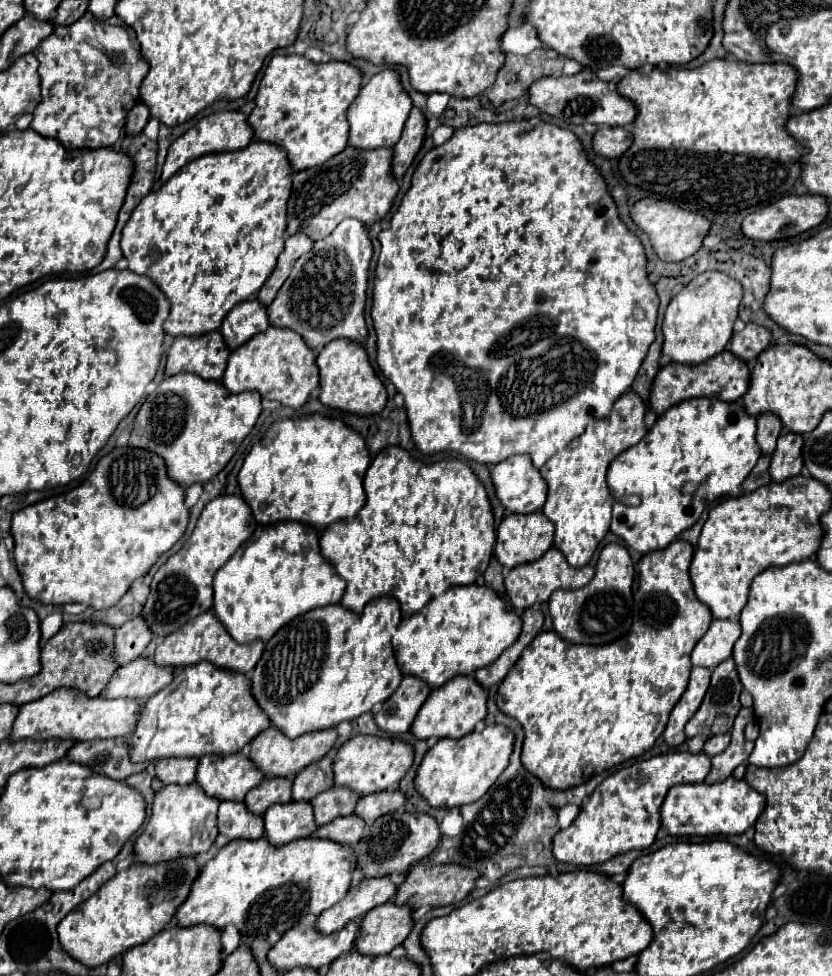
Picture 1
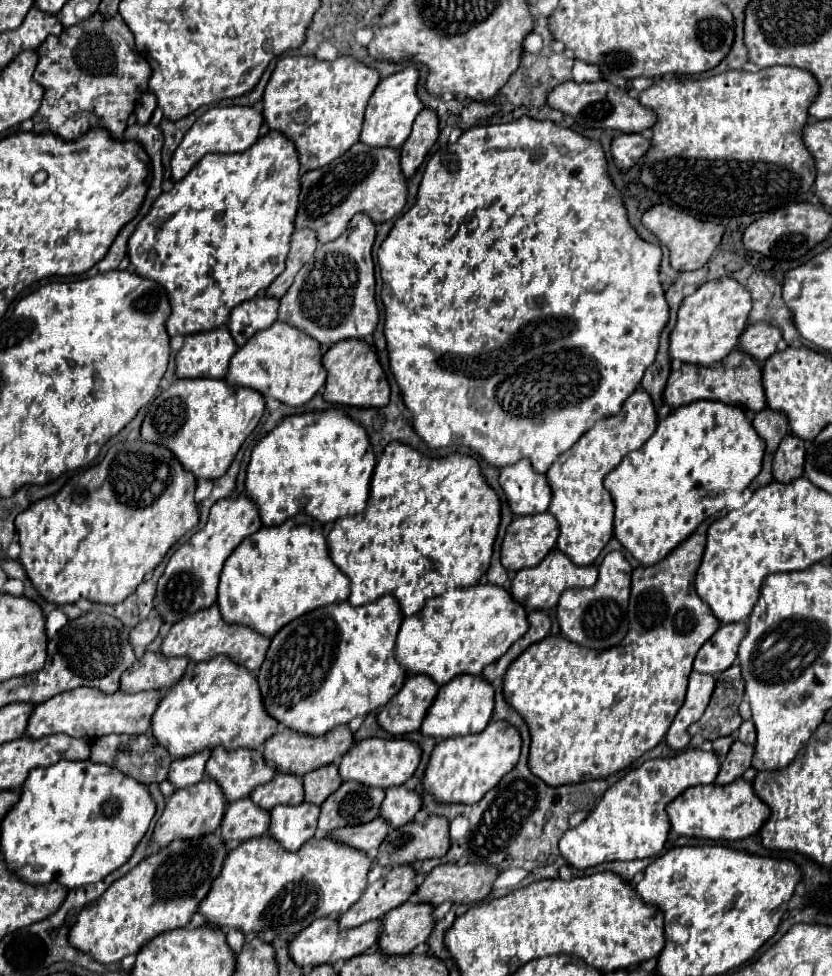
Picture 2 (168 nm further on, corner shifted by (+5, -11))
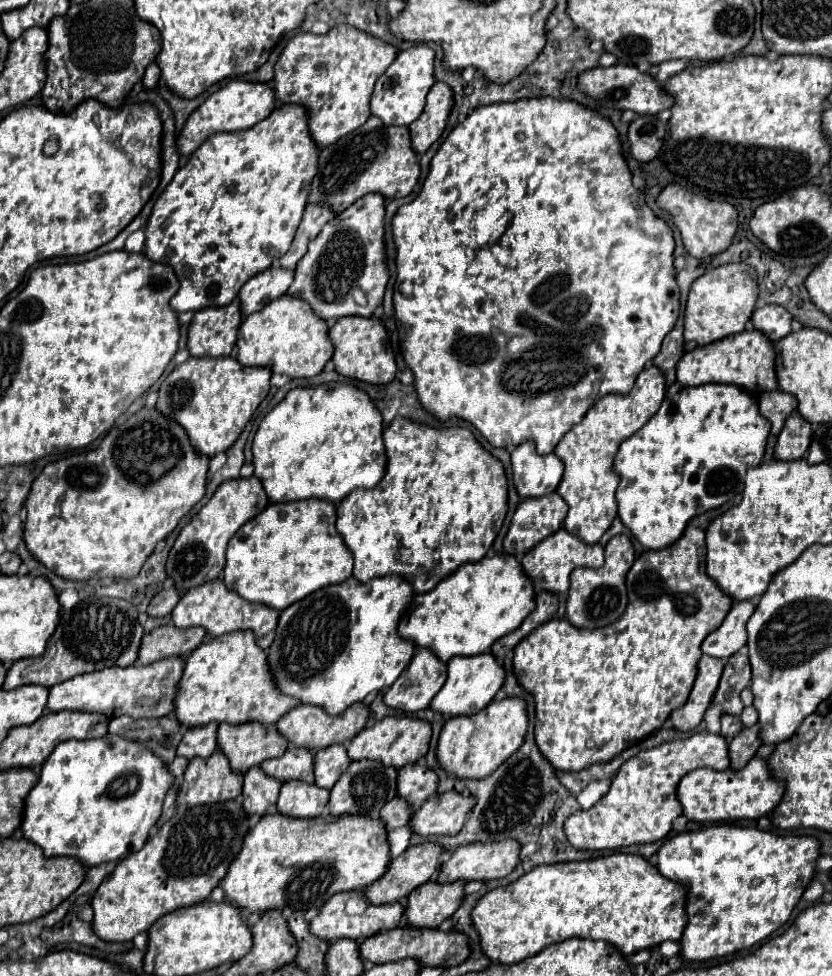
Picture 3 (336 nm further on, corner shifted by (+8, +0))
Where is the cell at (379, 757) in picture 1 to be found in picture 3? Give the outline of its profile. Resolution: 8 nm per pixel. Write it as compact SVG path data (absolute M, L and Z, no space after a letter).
M387 716L383 720L377 720L369 726L365 726L347 746L347 754L351 760L361 760L361 758L373 758L381 762L383 766L393 766L401 768L407 764L415 764L419 758L423 758L429 750L429 740L431 740L431 724L425 720L417 718L395 718Z

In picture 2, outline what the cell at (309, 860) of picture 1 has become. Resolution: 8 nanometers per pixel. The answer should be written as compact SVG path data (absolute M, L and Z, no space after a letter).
M268 833L242 841L234 851L228 853L224 861L224 869L220 877L214 881L208 897L200 903L200 913L208 917L208 923L214 927L234 927L244 933L260 933L268 929L276 929L278 933L300 933L318 917L342 915L348 911L364 893L368 871L372 861L360 849L344 845L340 841L332 841L330 837L316 839L304 843L298 851L284 851L282 845L274 841Z

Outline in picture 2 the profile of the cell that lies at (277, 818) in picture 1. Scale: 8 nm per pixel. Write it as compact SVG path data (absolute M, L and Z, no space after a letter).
M300 803L300 805L276 805L276 809L270 811L272 823L268 833L286 849L296 851L300 849L308 839L314 837L320 807L312 803Z

